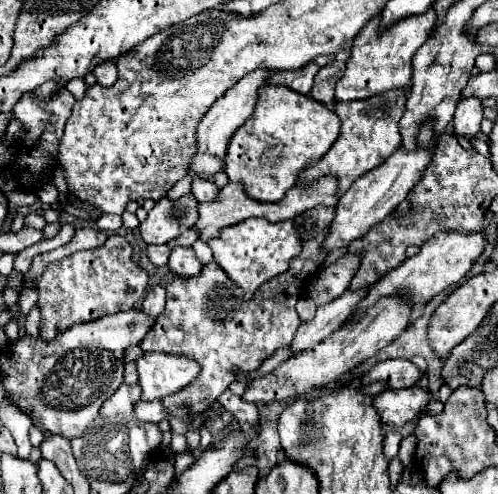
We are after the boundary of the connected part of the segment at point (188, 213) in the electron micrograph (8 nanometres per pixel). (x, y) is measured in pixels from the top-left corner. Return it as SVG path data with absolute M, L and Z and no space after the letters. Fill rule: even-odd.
M192 193L172 203L162 197L148 213L148 219L138 227L142 241L148 245L164 245L186 229L190 229L194 225L194 219L198 219L196 205L198 203Z

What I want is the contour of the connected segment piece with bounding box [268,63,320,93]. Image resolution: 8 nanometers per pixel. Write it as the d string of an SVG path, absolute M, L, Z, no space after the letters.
M308 63L298 71L282 71L282 73L274 73L268 79L268 85L286 85L292 91L298 93L310 93L312 87L312 79L318 73L318 65L316 63Z

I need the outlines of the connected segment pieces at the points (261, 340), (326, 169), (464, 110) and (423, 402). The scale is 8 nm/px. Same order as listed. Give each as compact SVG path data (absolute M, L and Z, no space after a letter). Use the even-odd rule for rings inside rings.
M324 233L302 245L302 253L290 263L290 269L270 281L266 281L250 301L242 299L242 291L226 279L226 273L216 265L206 265L196 277L172 279L166 285L166 309L152 325L150 333L142 339L140 347L144 352L163 352L176 357L188 357L200 365L198 379L186 385L182 391L160 399L170 415L194 415L208 409L212 401L228 389L236 379L234 369L254 371L260 363L270 357L276 349L288 345L294 331L300 325L300 317L294 309L296 301L302 297L306 277L310 277L326 257L320 253Z
M392 91L364 101L348 101L334 105L336 115L342 119L342 131L334 141L334 145L330 147L330 151L318 163L302 171L298 185L310 183L324 175L332 175L338 179L336 197L342 197L358 177L382 165L398 149L398 143L402 141L398 139L398 121L404 113L404 103L406 103L404 91Z
M462 99L452 117L454 135L474 139L480 133L480 121L482 121L482 103L478 103L478 99Z
M420 387L386 389L374 397L372 405L376 407L382 423L400 429L408 421L416 419L418 411L426 411L430 399L432 397L428 395L428 391Z

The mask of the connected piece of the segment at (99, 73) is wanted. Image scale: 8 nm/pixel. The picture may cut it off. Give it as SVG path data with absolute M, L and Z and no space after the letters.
M102 61L96 69L94 75L100 85L112 85L116 81L116 61Z

